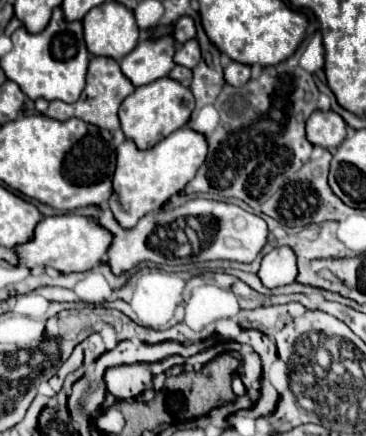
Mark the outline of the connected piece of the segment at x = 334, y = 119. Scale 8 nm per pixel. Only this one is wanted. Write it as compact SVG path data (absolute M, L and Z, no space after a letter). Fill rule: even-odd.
M315 111L307 121L307 139L313 145L333 149L347 133L347 123L335 111Z

